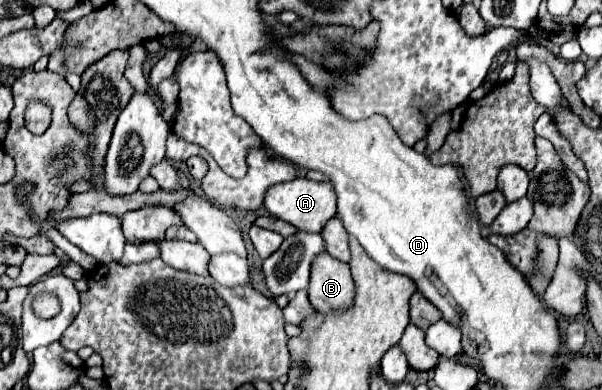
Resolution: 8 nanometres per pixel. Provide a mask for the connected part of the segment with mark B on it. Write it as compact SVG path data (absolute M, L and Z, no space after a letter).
M325 250L311 262L309 302L315 310L345 310L353 302L353 278L349 264L335 260Z

